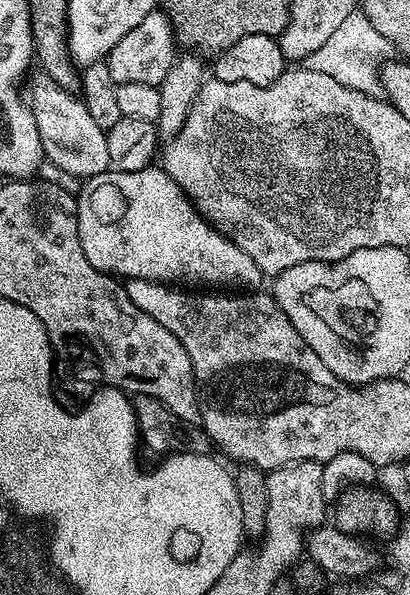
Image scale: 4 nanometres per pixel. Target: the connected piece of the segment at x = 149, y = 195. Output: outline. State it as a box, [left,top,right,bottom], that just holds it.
[75,168,265,292]

